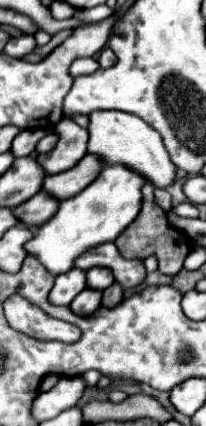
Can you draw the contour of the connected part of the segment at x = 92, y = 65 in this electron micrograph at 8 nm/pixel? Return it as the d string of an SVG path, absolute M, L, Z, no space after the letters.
M77 58L77 62L71 64L71 76L85 76L85 74L93 74L99 68L99 62L95 58Z

